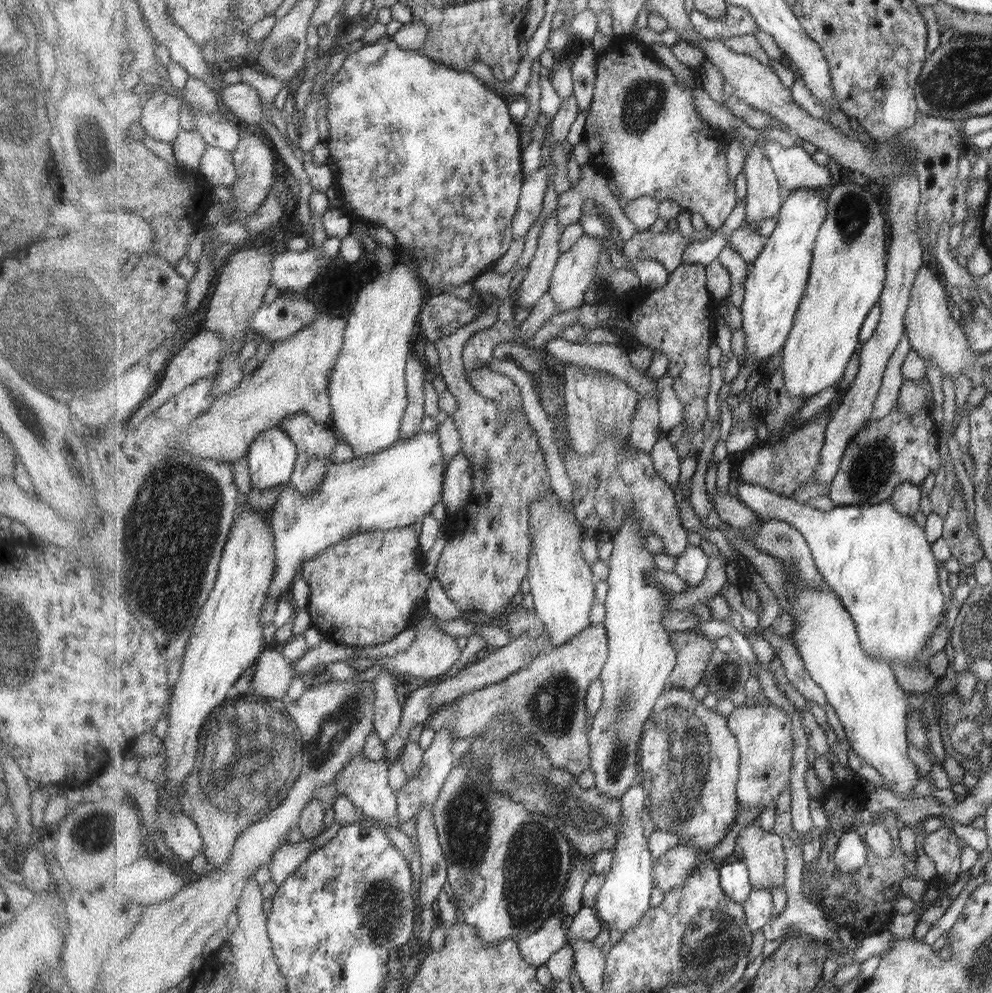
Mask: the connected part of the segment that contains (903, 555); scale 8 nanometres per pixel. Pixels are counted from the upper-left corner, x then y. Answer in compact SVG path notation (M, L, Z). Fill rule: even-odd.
M743 483L738 492L737 497L758 516L787 522L804 536L818 572L850 612L857 624L861 644L869 656L883 658L889 664L893 660L903 664L919 663L917 656L927 648L942 622L945 594L940 585L938 560L931 551L931 543L925 536L923 526L919 526L913 516L899 512L890 500L865 506L839 505L831 512L823 512L805 503L801 504L792 497L777 495L757 484Z

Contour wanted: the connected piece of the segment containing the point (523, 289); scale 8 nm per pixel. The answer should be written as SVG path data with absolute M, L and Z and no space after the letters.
M556 210L541 223L534 258L528 264L528 271L518 287L517 306L532 310L544 294L549 292L555 267L561 256L561 232Z

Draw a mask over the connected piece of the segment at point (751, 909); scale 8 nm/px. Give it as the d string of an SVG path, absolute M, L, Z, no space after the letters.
M753 888L749 899L744 903L747 924L753 933L755 930L762 930L768 922L776 917L773 899L771 891Z

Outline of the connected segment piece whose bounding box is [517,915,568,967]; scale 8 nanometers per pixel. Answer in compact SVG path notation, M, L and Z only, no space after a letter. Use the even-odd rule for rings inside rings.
M564 916L549 918L541 924L541 928L531 934L529 938L523 937L519 940L519 948L523 959L532 966L546 966L548 961L562 948L567 945L567 926L563 923Z

